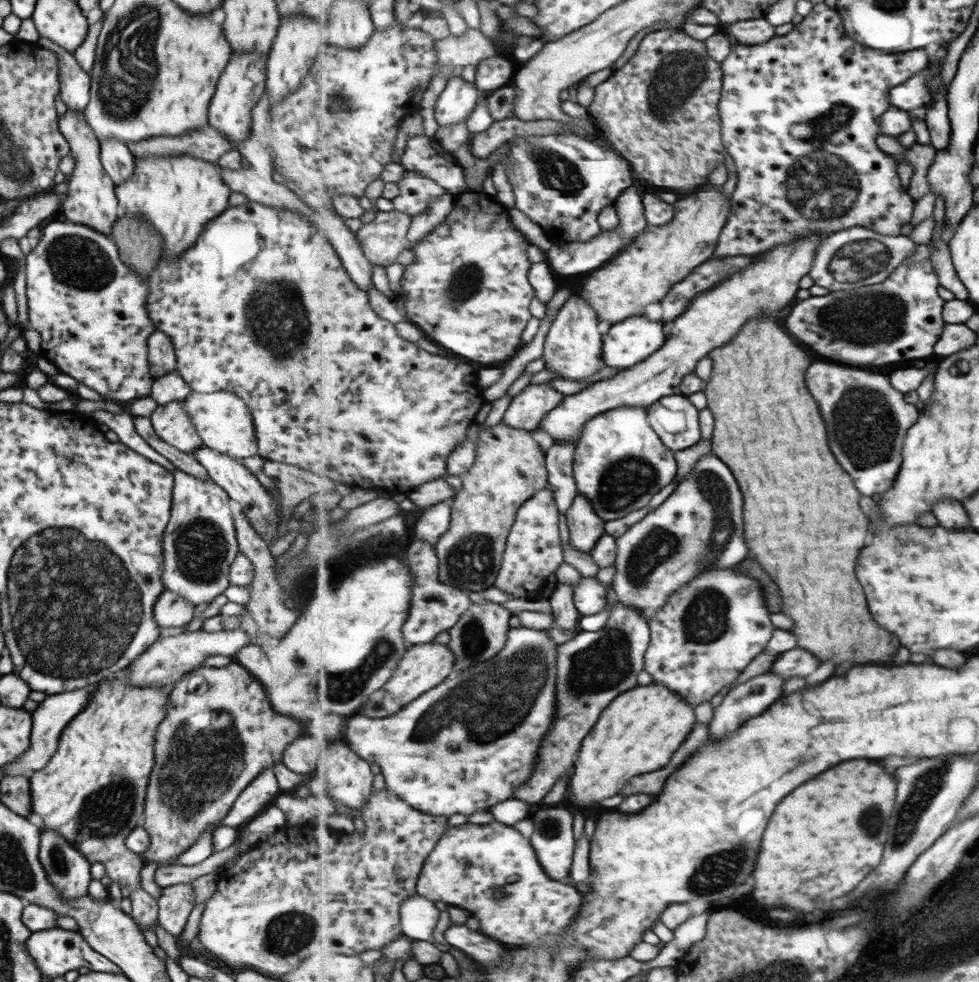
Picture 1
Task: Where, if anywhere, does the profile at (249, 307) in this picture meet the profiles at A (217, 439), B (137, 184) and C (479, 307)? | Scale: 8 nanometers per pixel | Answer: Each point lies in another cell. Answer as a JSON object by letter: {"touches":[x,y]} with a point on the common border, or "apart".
{"A":{"touches":[242,403]},"B":{"touches":[194,239]},"C":{"touches":[469,361]}}

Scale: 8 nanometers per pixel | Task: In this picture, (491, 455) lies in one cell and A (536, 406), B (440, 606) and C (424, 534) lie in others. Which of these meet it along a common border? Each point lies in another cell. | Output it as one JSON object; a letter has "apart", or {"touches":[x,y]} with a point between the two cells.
{"A":{"touches":[515,427]},"B":{"touches":[439,573]},"C":{"touches":[449,526]}}

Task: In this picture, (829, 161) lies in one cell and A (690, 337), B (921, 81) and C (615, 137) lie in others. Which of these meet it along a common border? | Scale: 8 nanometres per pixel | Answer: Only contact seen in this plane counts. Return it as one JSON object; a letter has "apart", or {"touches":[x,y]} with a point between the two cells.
{"A":{"touches":[795,240]},"B":{"touches":[903,83]},"C":{"touches":[719,109]}}

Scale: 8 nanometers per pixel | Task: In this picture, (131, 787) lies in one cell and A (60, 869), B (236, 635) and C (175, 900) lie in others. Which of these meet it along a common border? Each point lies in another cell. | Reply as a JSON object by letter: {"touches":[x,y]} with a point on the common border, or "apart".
{"A":{"touches":[69,843]},"B":{"touches":[137,685]},"C":{"touches":[157,909]}}

